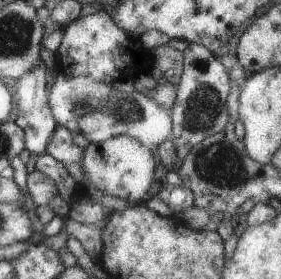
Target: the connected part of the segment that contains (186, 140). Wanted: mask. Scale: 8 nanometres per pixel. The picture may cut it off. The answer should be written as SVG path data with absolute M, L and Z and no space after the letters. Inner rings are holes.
M188 43L187 48L183 51L183 71L179 83L175 90L175 101L169 110L171 116L171 135L170 140L174 143L175 164L171 170L176 172L180 166L181 160L192 146L199 143L203 138L211 134L220 132L229 119L227 111L227 96L230 92L229 76L225 66L206 48L196 43Z

